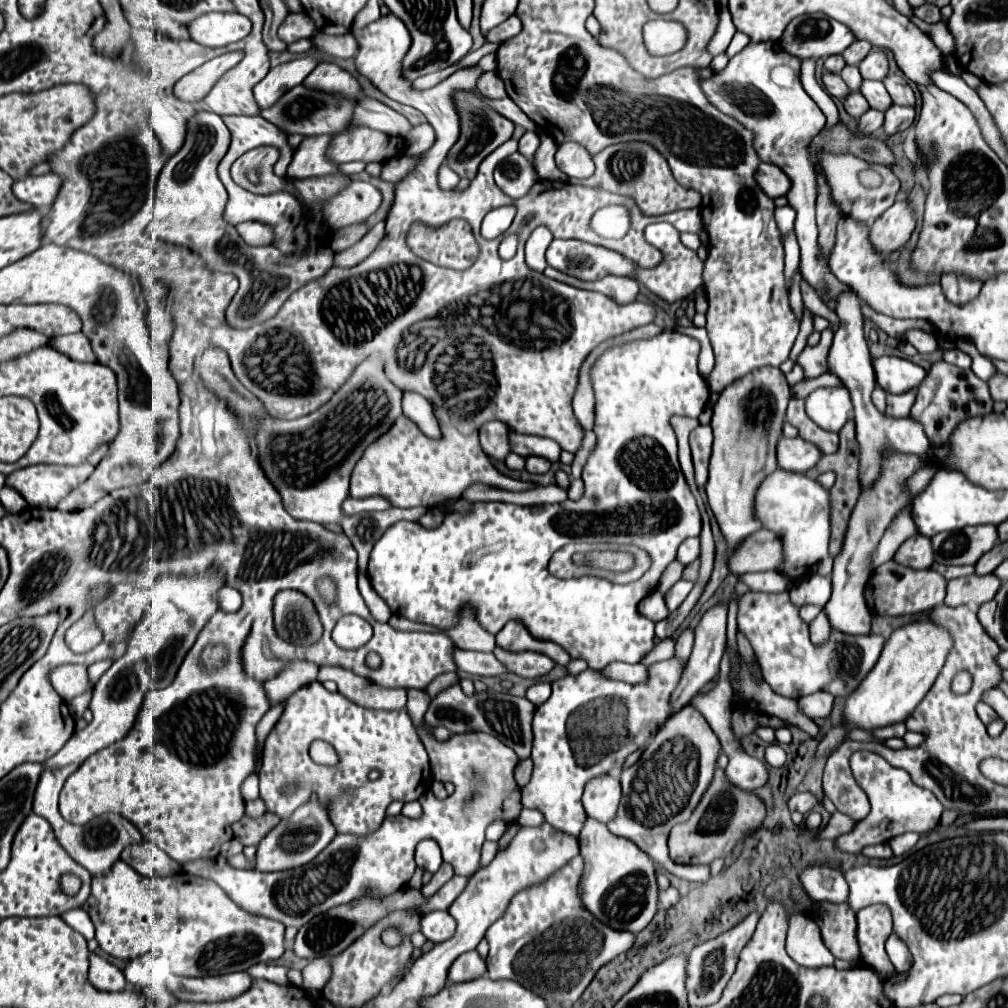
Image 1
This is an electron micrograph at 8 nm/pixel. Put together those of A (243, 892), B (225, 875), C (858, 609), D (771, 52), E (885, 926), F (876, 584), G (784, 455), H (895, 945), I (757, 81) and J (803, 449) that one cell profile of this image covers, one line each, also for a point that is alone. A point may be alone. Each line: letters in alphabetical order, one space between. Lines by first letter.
A B
C
D I
E
F
G J
H

